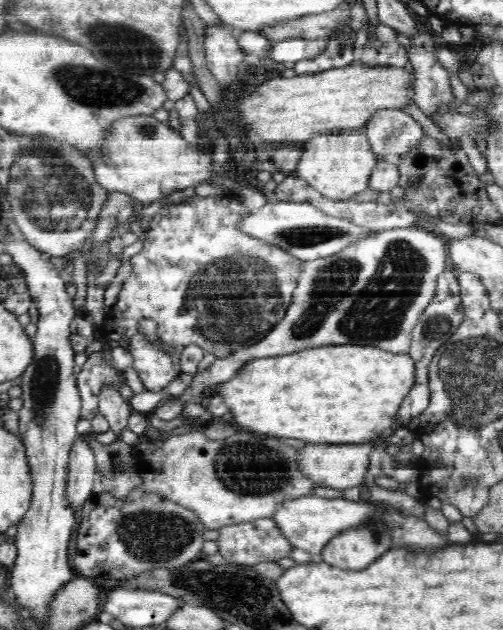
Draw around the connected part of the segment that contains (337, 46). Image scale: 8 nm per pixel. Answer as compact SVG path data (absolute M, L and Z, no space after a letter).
M346 17L346 20L342 24L336 24L333 30L324 39L326 44L320 54L296 60L292 69L293 74L310 74L347 67L357 59L358 50L354 48L354 42L352 42L352 36L354 36L352 32L354 30L350 27L350 19Z

